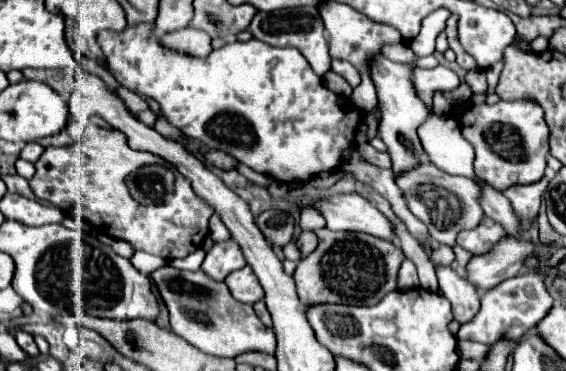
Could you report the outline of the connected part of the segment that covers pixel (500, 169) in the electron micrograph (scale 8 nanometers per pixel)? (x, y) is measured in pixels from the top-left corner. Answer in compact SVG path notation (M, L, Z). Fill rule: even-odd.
M534 99L498 101L496 105L472 105L460 119L464 139L474 145L476 177L490 183L498 191L512 185L536 183L544 177L548 157L548 125L544 111Z

